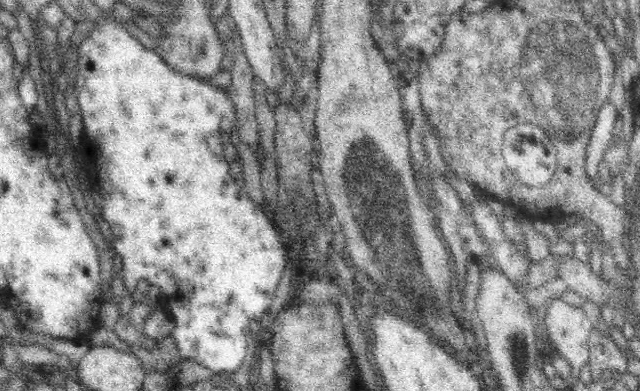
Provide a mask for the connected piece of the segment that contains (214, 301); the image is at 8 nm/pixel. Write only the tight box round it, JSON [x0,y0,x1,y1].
[73,18,291,374]

